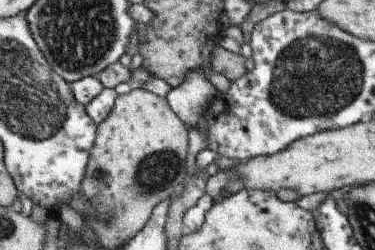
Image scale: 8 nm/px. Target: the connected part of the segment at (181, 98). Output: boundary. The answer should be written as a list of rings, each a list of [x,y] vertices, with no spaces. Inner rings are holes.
[[[209,66],[206,72],[202,68],[190,70],[183,82],[172,88],[166,97],[170,108],[191,128],[199,125],[205,108],[220,93],[208,80],[210,74],[212,73]]]

